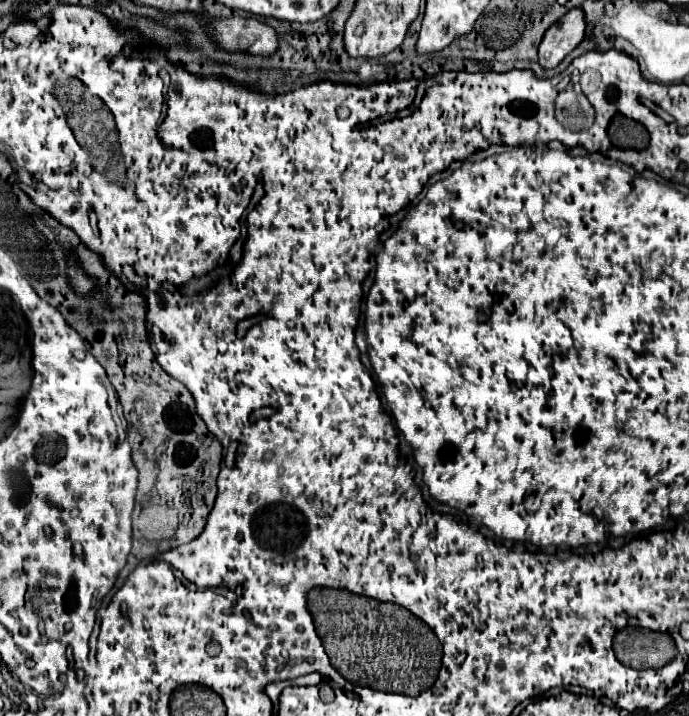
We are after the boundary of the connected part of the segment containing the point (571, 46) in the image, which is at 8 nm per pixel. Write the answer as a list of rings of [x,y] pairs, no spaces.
[[[581,8],[569,10],[557,26],[551,26],[545,32],[545,38],[539,46],[539,64],[543,68],[555,68],[569,52],[573,52],[579,42],[585,38],[585,14]]]

